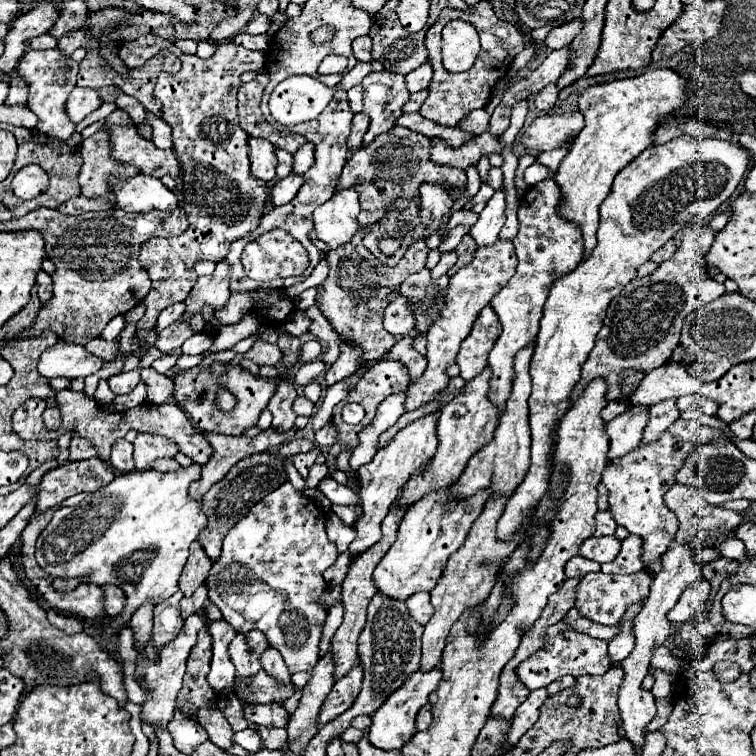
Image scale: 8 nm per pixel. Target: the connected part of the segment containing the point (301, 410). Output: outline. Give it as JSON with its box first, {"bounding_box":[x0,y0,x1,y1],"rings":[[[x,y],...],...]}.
{"bounding_box":[294,397,314,417],"rings":[[[298,397],[298,399],[294,401],[294,413],[296,413],[296,415],[304,415],[304,417],[312,417],[314,405],[312,405],[306,397]]]}

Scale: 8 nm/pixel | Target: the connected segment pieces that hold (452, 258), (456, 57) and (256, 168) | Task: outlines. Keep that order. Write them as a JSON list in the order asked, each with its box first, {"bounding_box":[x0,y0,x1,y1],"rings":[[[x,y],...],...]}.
[{"bounding_box":[432,249,456,277],"rings":[[[454,249],[442,253],[438,265],[432,269],[432,277],[440,277],[440,275],[444,275],[444,273],[454,265],[454,263],[456,263],[456,251],[454,251]]]},{"bounding_box":[442,19,480,71],"rings":[[[452,19],[442,31],[442,63],[448,71],[466,71],[480,51],[478,31],[472,23]]]},{"bounding_box":[248,139,276,181],"rings":[[[248,139],[250,145],[250,169],[256,179],[272,181],[276,177],[276,145],[266,139]]]}]

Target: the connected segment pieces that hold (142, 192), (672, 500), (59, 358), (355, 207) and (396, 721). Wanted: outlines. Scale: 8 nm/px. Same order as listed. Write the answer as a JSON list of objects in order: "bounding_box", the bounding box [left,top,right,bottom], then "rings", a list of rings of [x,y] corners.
[{"bounding_box":[114,175,178,213],"rings":[[[136,175],[124,183],[114,183],[118,207],[130,213],[148,213],[152,209],[170,213],[178,207],[176,195],[156,177]]]},{"bounding_box":[664,485,744,543],"rings":[[[674,485],[664,495],[664,501],[676,513],[680,523],[676,533],[678,543],[688,543],[696,533],[708,531],[708,527],[738,527],[744,519],[744,513],[704,503],[700,491],[694,487]]]},{"bounding_box":[38,343,104,379],"rings":[[[56,343],[50,349],[46,349],[40,357],[38,371],[40,375],[52,379],[52,377],[88,377],[96,373],[104,361],[100,357],[94,357],[88,353],[82,345],[72,343]]]},{"bounding_box":[314,189,360,249],"rings":[[[350,189],[336,191],[332,199],[322,203],[314,209],[314,231],[316,237],[328,243],[330,249],[340,247],[352,239],[354,231],[358,229],[358,215],[360,215],[360,199],[358,193]]]},{"bounding_box":[368,667,442,749],"rings":[[[432,667],[428,671],[414,671],[410,673],[410,677],[404,681],[404,685],[400,689],[396,689],[384,703],[382,707],[372,715],[372,725],[370,725],[370,735],[368,739],[372,741],[374,747],[380,749],[400,749],[404,743],[408,743],[408,739],[416,733],[416,713],[420,711],[422,705],[428,703],[428,695],[438,687],[442,679],[442,671],[440,667]]]}]

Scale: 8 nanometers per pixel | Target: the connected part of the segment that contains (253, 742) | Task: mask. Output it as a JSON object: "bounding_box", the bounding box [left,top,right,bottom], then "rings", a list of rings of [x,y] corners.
{"bounding_box":[234,725,262,749],"rings":[[[248,725],[244,731],[234,733],[234,743],[242,745],[244,749],[262,749],[262,737],[256,729],[256,725]]]}

